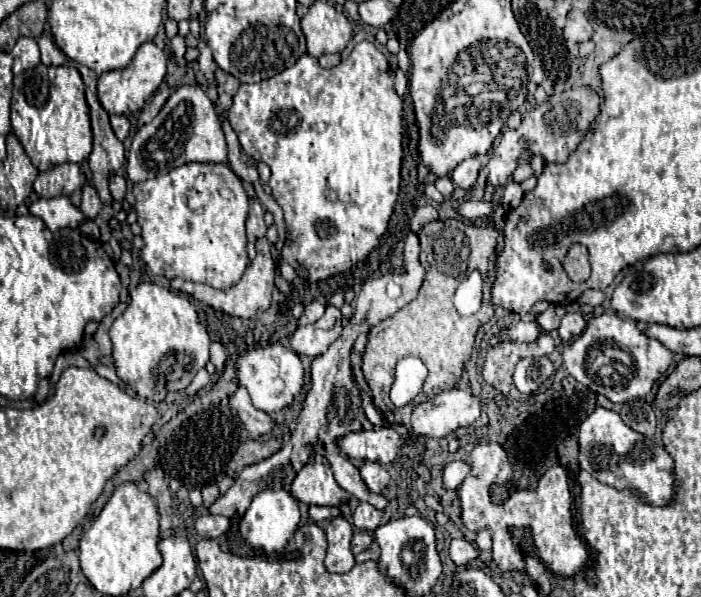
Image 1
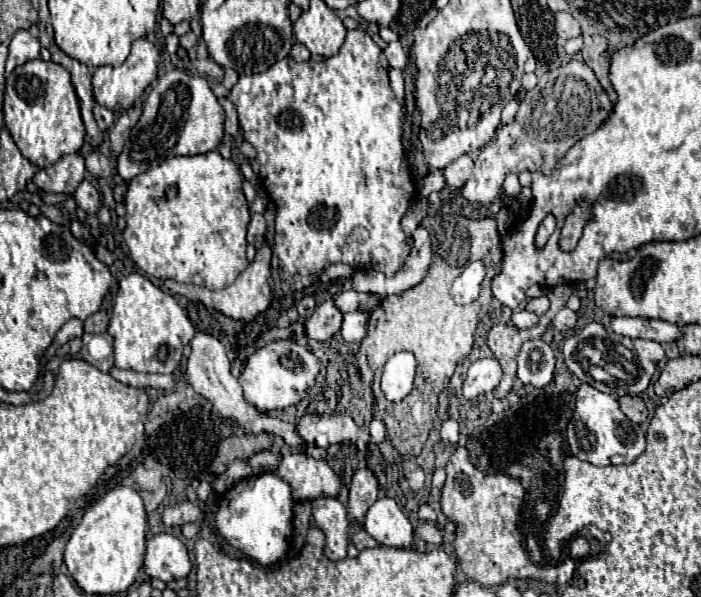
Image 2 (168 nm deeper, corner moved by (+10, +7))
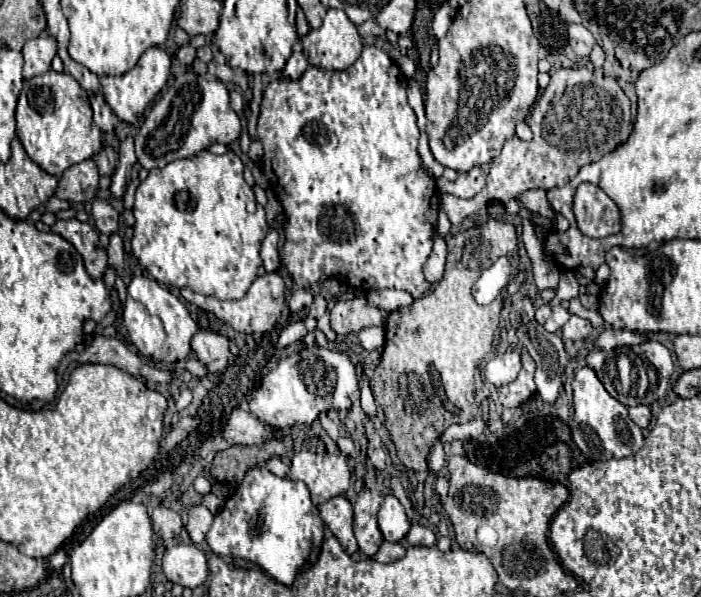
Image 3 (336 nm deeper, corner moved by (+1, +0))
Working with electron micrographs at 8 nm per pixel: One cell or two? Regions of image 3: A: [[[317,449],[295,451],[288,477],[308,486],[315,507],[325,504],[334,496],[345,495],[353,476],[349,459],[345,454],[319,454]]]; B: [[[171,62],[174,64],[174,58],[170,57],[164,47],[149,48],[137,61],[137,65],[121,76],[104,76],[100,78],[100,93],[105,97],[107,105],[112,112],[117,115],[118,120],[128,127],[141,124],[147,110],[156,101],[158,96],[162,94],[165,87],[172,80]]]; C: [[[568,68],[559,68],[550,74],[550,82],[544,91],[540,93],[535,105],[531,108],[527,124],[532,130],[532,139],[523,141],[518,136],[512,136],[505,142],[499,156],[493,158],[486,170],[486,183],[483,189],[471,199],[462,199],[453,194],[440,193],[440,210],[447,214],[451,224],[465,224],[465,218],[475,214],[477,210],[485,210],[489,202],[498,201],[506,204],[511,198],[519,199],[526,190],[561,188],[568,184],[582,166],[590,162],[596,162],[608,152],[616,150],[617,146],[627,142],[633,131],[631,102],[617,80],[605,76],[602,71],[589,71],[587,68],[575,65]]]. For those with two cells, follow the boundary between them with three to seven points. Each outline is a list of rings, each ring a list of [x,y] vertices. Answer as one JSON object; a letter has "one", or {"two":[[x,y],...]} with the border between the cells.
{"A":"one","B":"one","C":"one"}

